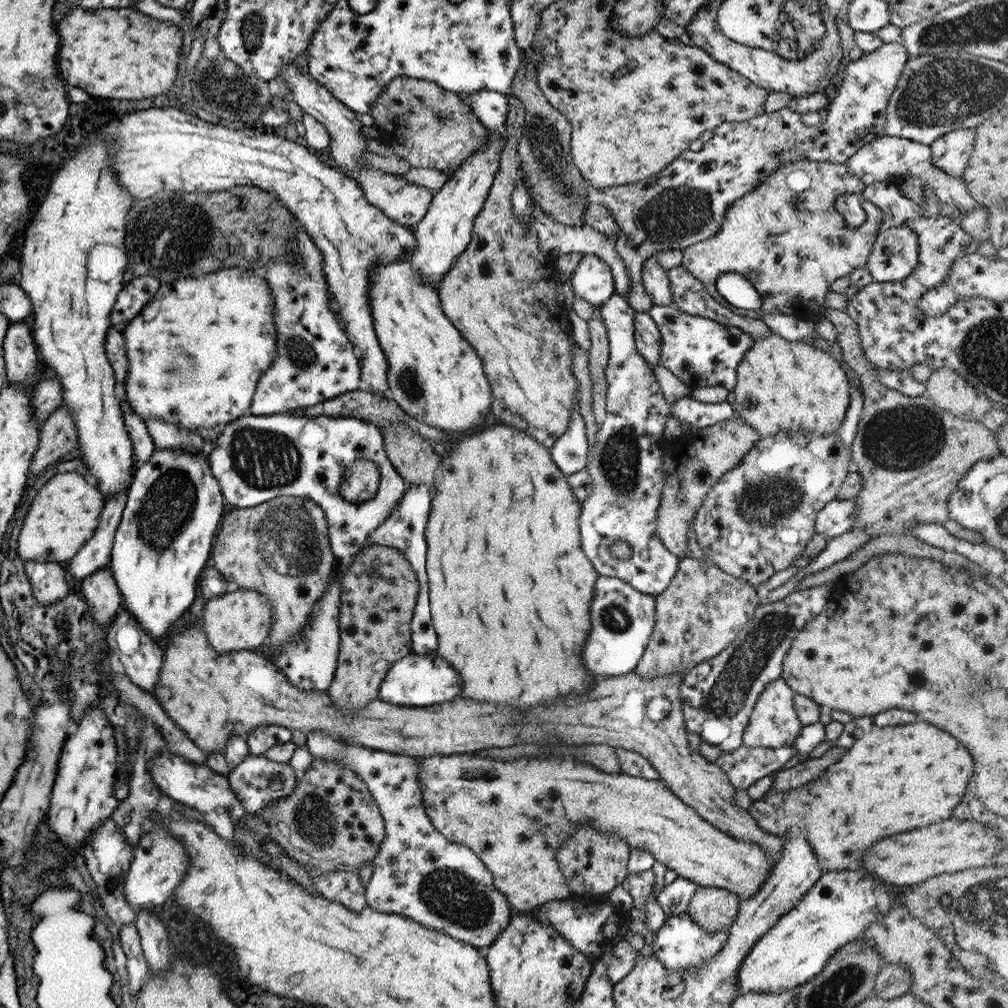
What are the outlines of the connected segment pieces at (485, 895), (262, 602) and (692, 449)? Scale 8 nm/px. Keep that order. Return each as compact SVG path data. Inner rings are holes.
M317 728L306 735L306 746L307 750L313 754L313 758L317 760L335 760L351 768L351 772L357 774L361 782L365 783L382 816L385 834L370 864L373 870L364 889L366 906L385 914L399 914L417 922L425 929L440 931L455 940L466 942L477 948L489 946L507 927L514 911L502 892L495 888L491 873L479 857L466 846L448 841L431 826L425 807L423 807L423 795L419 789L419 781L417 781L417 774L419 774L417 758L341 743L327 732L317 730Z
M241 590L223 593L210 598L203 607L200 622L205 638L217 654L229 654L233 650L247 650L262 647L271 629L271 604L267 598L255 590Z
M737 416L724 422L707 426L706 429L692 428L682 432L679 440L661 448L661 474L663 485L657 509L656 534L666 550L677 558L687 555L687 528L694 521L705 494L729 472L739 460L758 442L760 437Z

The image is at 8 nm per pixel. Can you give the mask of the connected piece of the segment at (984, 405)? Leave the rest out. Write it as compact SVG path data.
M949 368L933 370L924 382L924 388L941 410L961 416L971 423L980 422L984 412L994 408L991 407L990 399L969 386L963 377Z

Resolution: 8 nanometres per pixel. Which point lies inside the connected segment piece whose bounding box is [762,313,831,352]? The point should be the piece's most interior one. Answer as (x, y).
(789, 327)

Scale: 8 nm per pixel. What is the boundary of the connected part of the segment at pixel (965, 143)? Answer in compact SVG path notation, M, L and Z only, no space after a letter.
M957 128L935 138L930 145L931 164L941 172L961 177L973 148L973 128Z

